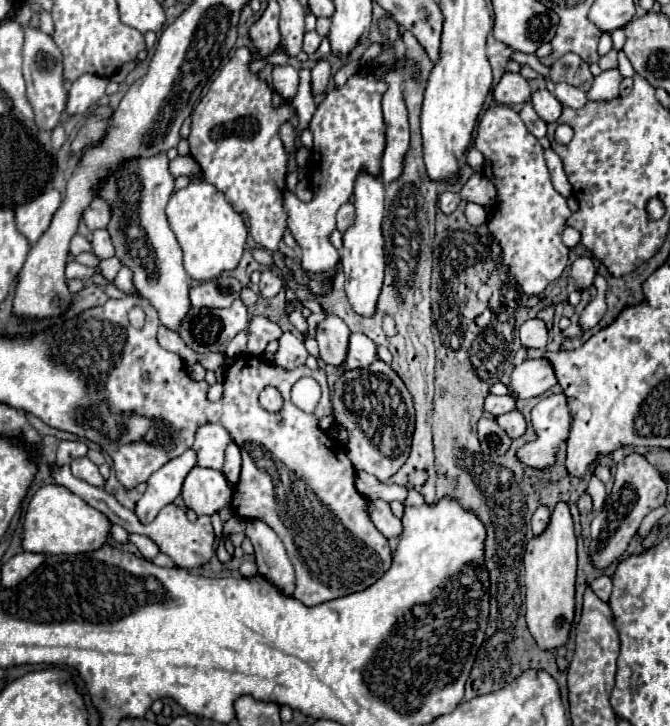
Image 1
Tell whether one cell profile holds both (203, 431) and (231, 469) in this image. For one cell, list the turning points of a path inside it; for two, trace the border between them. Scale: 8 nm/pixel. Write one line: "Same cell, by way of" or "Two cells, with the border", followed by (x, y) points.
Two cells, with the border (222, 471), (225, 462), (225, 451), (228, 447), (228, 444), (231, 441)

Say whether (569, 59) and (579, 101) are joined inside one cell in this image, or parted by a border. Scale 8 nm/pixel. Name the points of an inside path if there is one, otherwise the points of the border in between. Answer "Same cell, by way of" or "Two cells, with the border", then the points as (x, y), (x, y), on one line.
Two cells, with the border (555, 85), (560, 82), (567, 82), (568, 84), (572, 84), (572, 86), (576, 86), (576, 88), (580, 88), (580, 90), (583, 90), (587, 93)

